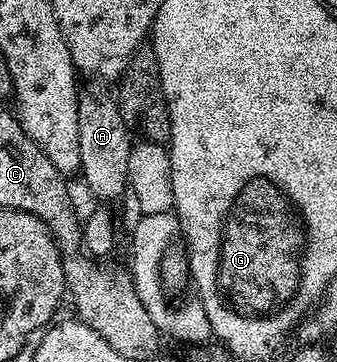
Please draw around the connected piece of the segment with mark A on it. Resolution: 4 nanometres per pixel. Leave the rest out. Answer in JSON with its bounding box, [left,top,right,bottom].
[78,95,133,201]

